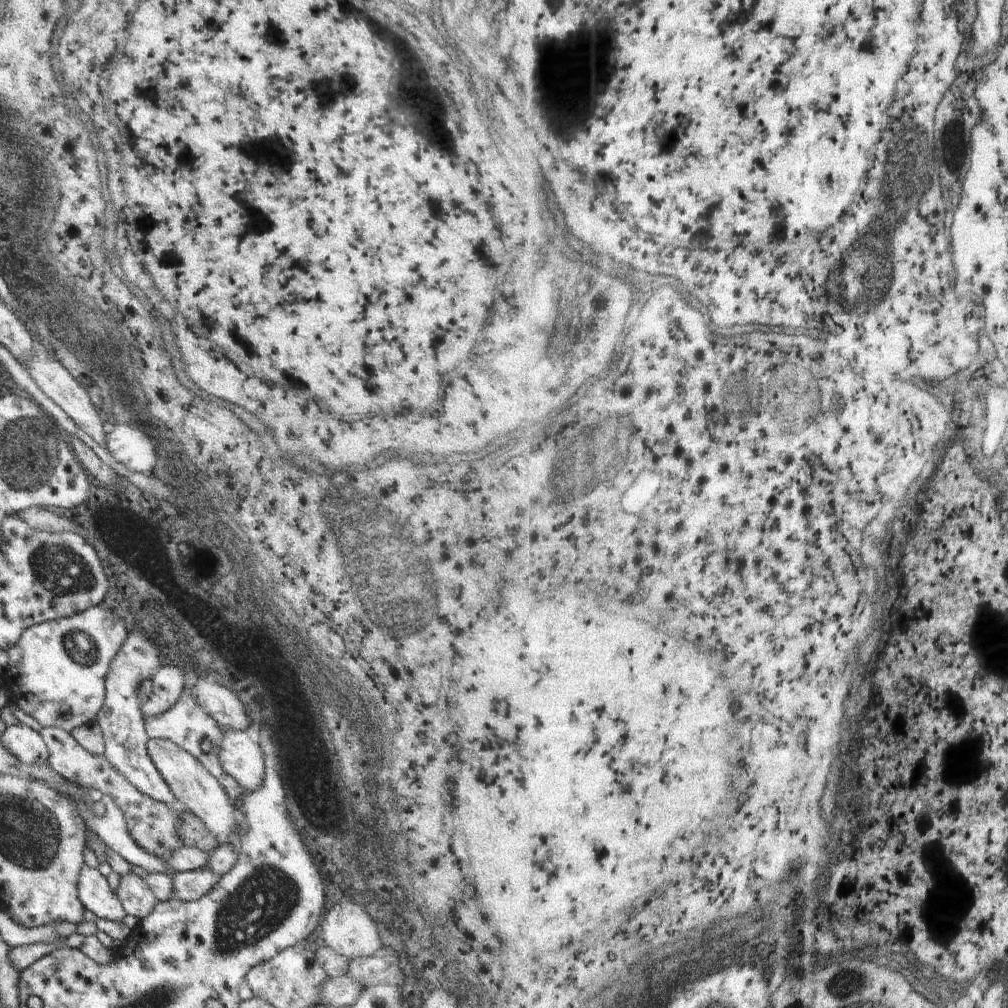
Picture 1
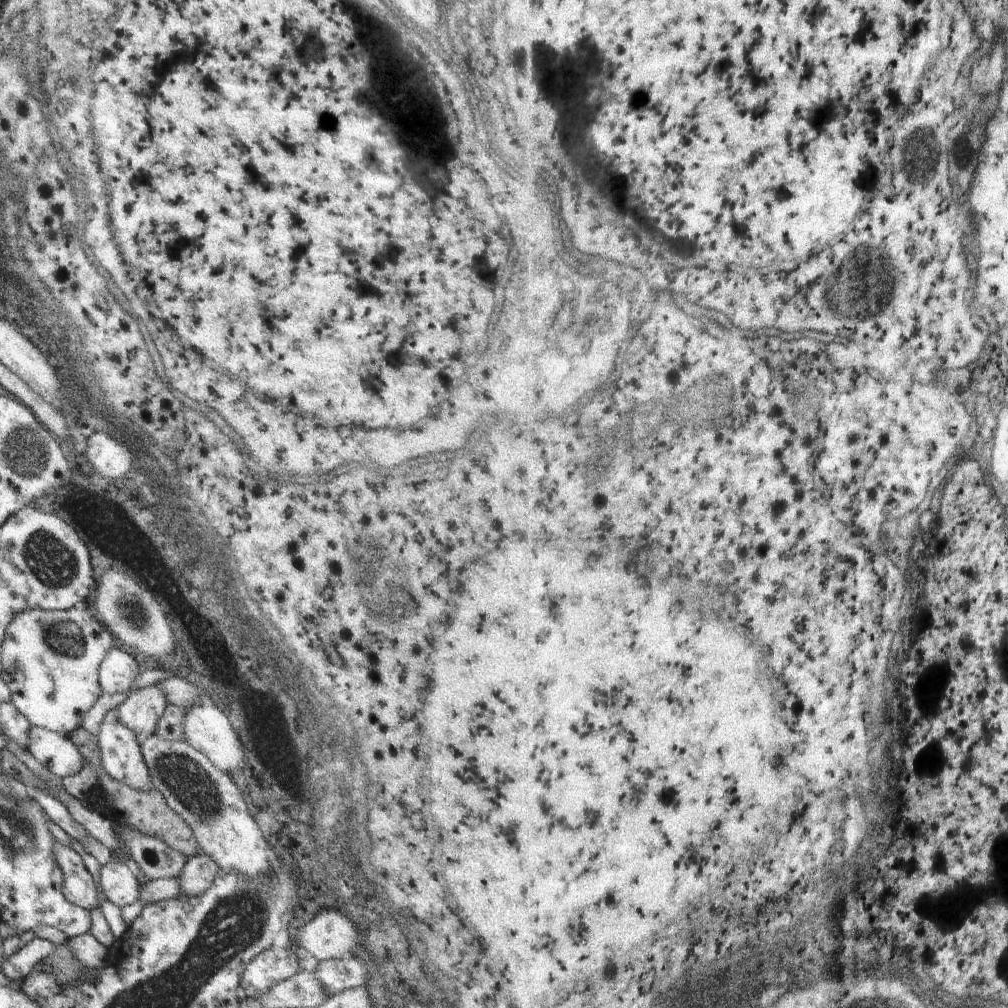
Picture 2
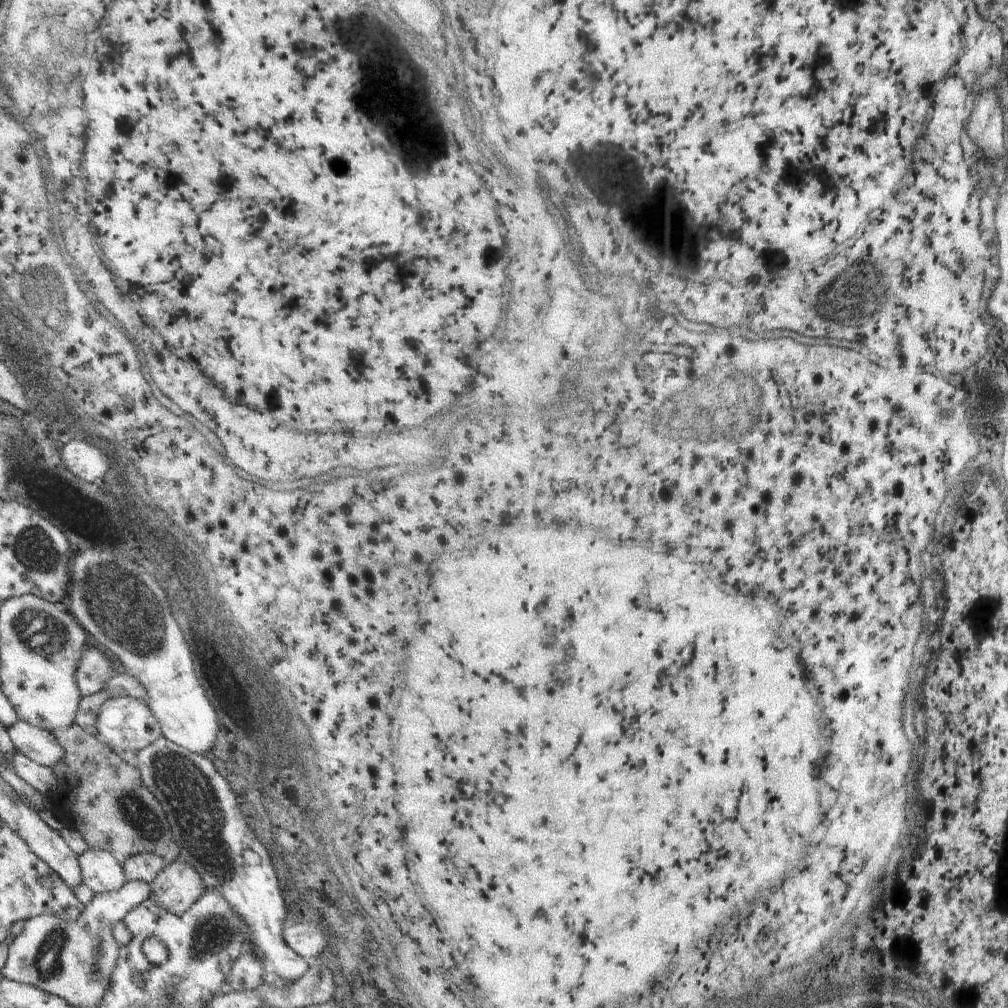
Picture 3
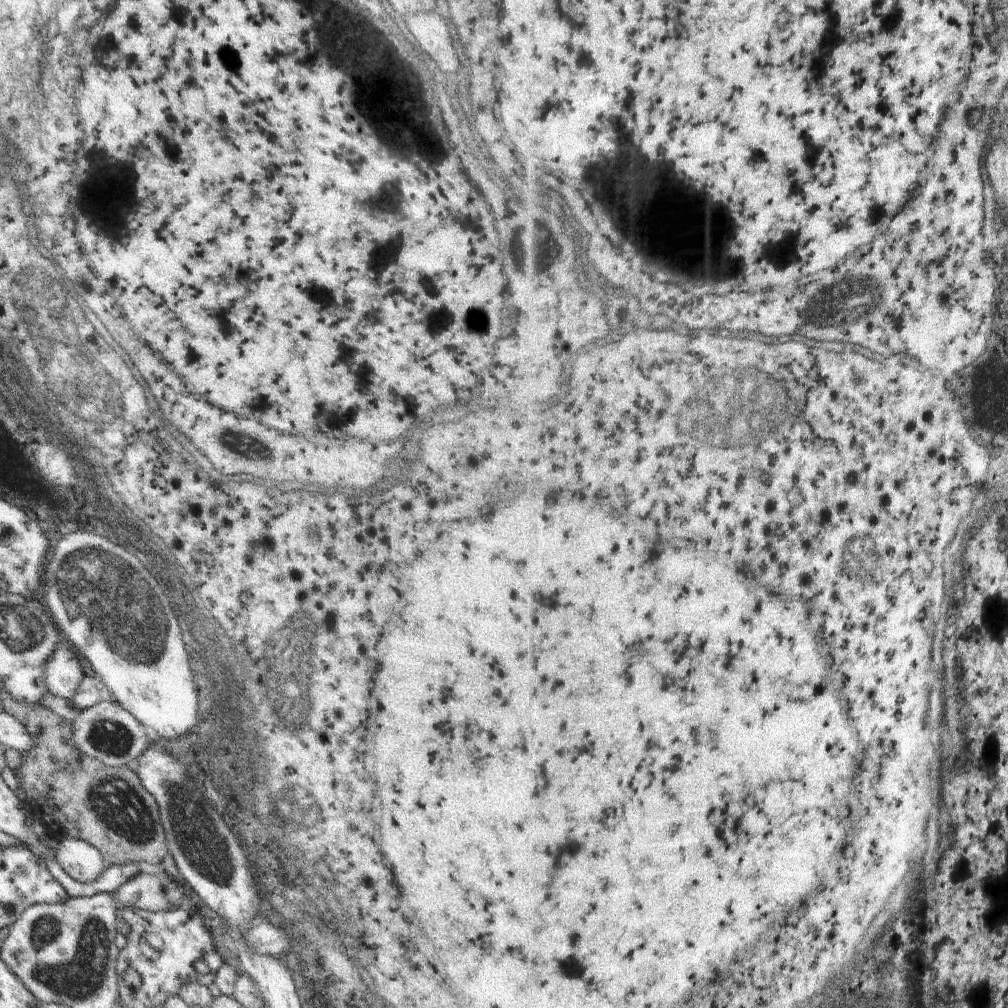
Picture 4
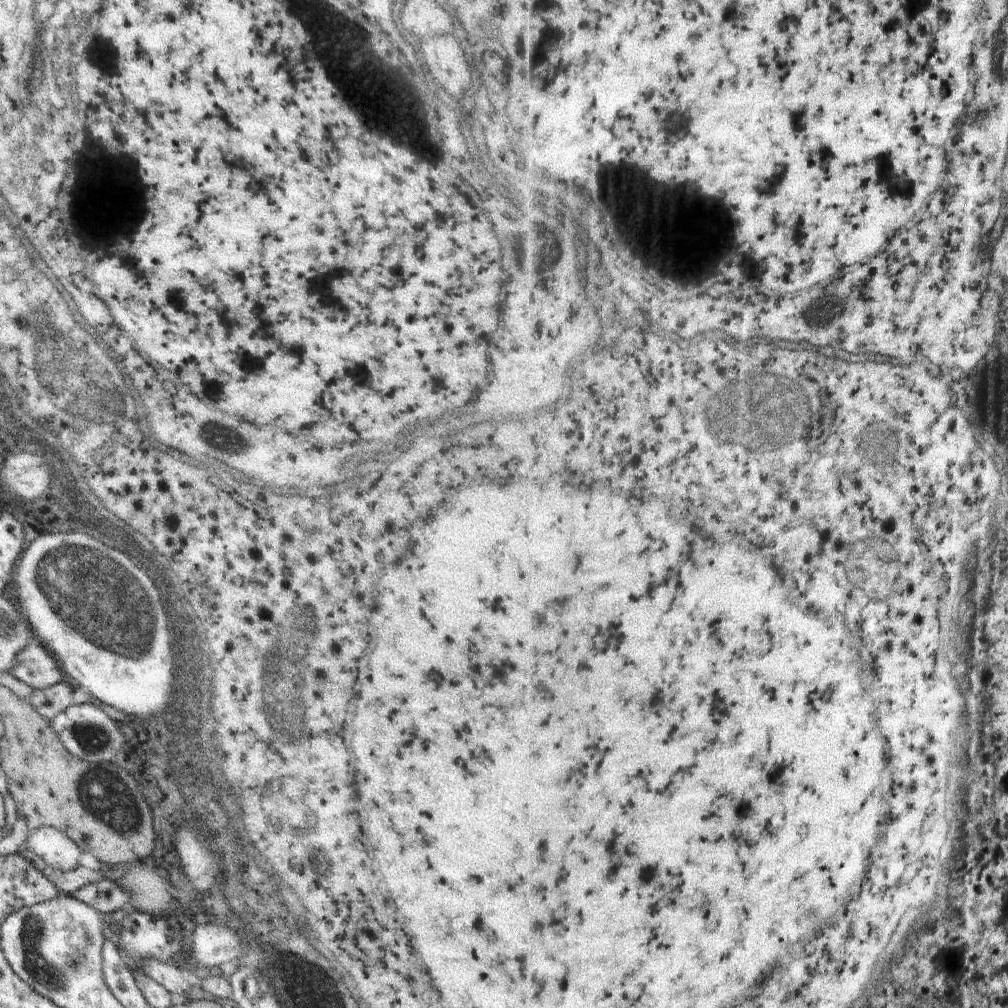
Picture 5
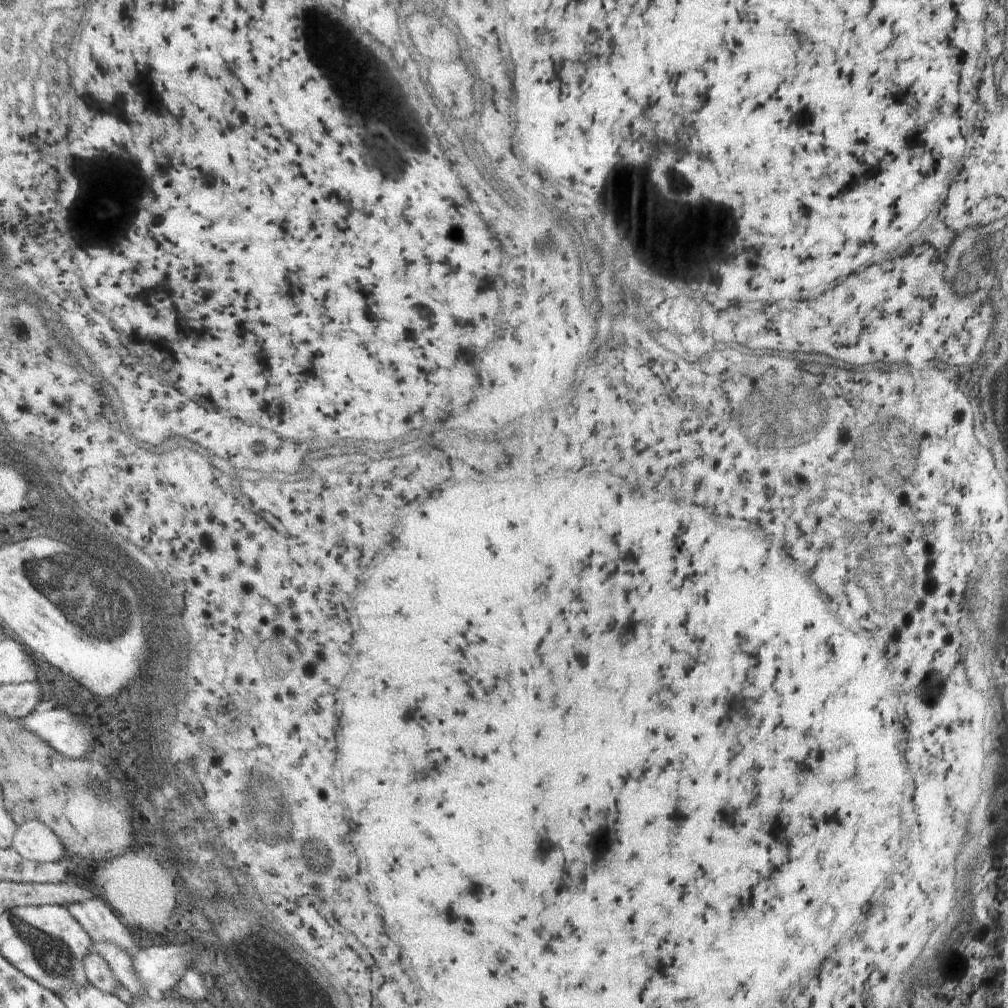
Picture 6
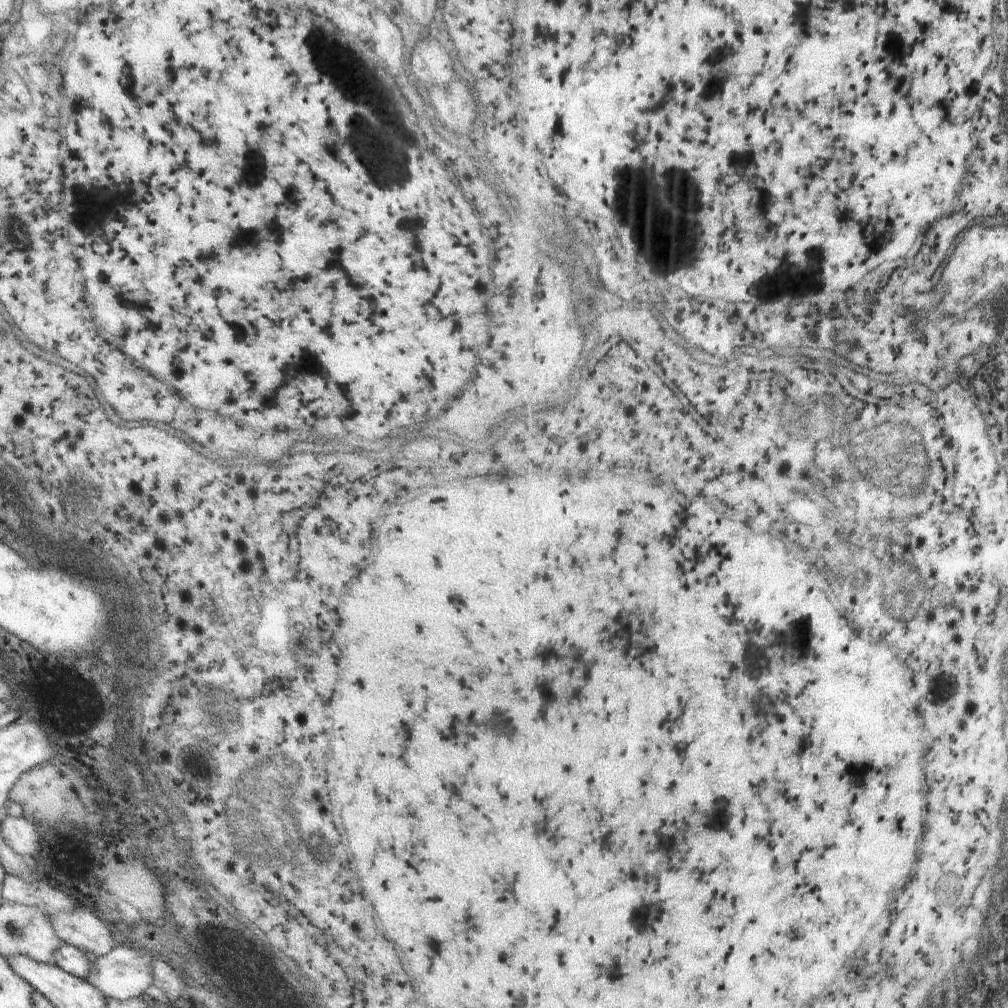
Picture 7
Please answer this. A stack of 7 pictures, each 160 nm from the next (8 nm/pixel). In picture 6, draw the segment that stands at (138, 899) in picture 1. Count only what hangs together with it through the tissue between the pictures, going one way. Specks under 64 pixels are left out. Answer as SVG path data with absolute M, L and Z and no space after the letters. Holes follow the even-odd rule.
M37 820L17 825L12 848L22 858L36 863L59 862L70 856L50 827Z

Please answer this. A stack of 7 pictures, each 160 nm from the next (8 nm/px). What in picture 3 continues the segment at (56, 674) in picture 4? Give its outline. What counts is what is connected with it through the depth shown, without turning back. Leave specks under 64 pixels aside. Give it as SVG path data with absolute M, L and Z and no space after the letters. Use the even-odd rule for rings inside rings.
M90 648L82 655L75 679L84 697L103 690L115 674L107 652L100 648Z

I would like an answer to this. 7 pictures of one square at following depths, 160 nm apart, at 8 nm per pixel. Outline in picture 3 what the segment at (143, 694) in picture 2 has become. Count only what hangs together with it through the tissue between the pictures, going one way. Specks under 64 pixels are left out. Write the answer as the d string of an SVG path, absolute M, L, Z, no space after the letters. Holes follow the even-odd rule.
M131 696L113 697L104 702L97 713L96 728L96 737L118 756L126 750L143 749L162 736L160 723L154 718L154 713L143 700Z

